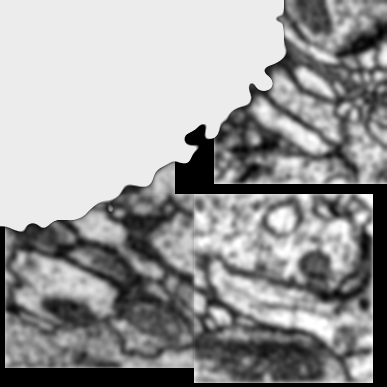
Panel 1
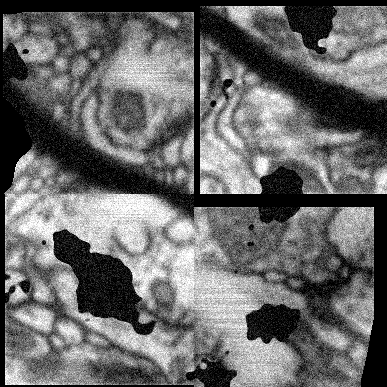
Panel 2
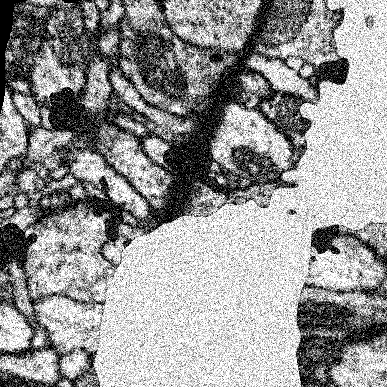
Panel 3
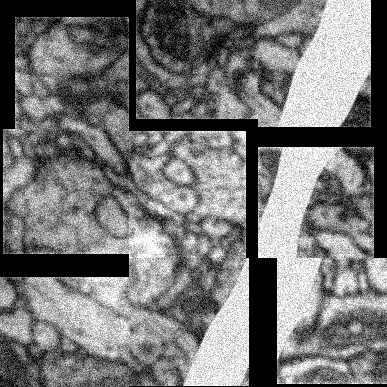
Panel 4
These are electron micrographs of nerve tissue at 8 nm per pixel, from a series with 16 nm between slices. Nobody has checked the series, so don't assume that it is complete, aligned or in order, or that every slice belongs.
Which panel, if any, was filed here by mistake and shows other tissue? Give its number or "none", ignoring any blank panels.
none

